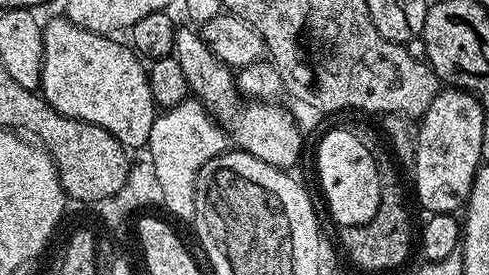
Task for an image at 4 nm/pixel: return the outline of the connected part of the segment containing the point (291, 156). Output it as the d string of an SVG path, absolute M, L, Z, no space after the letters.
M176 27L174 54L178 65L182 65L182 73L186 73L189 92L203 103L239 150L258 157L258 161L266 161L266 165L292 169L300 159L300 127L295 117L286 108L279 107L279 102L247 99L241 95L233 68L226 66L205 45L199 30L188 27Z

